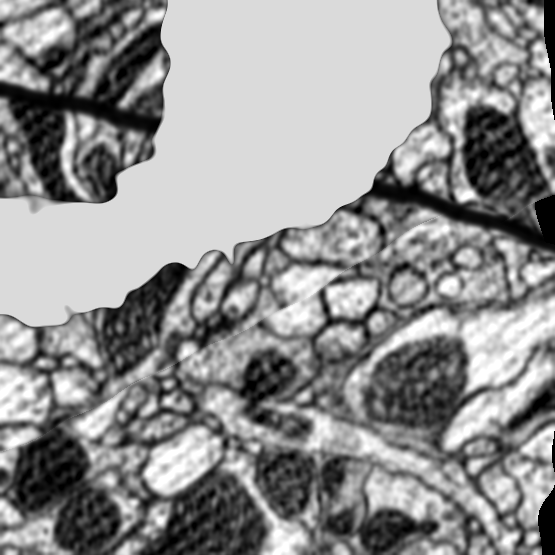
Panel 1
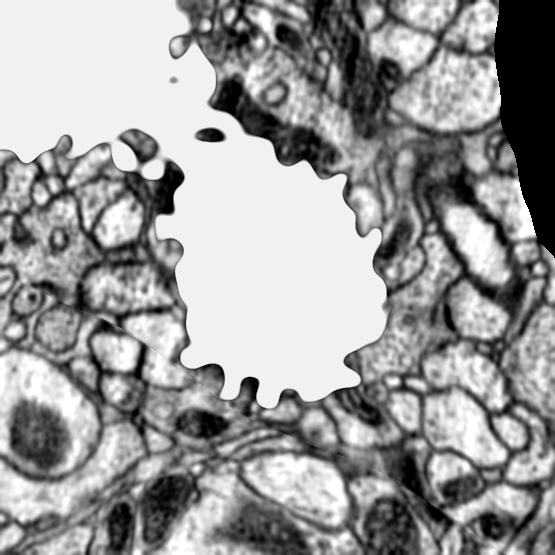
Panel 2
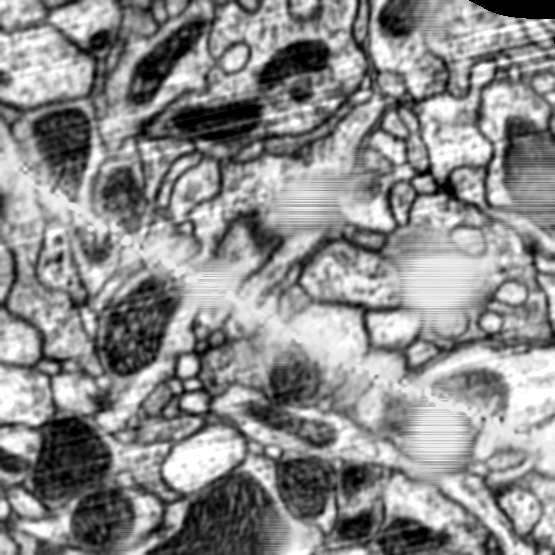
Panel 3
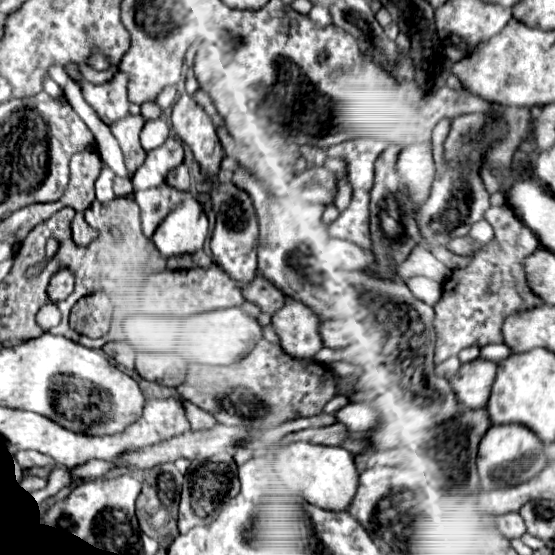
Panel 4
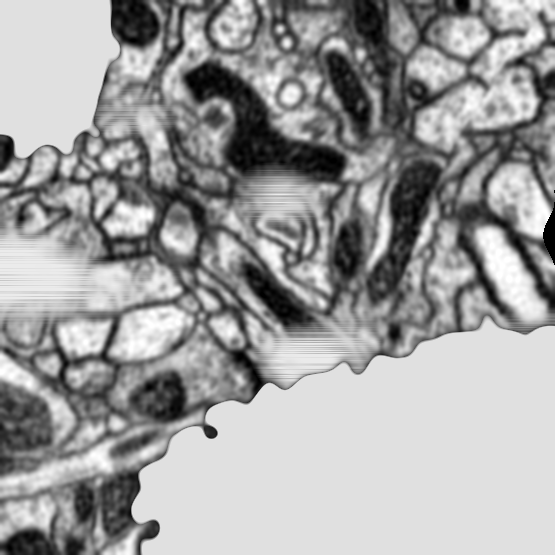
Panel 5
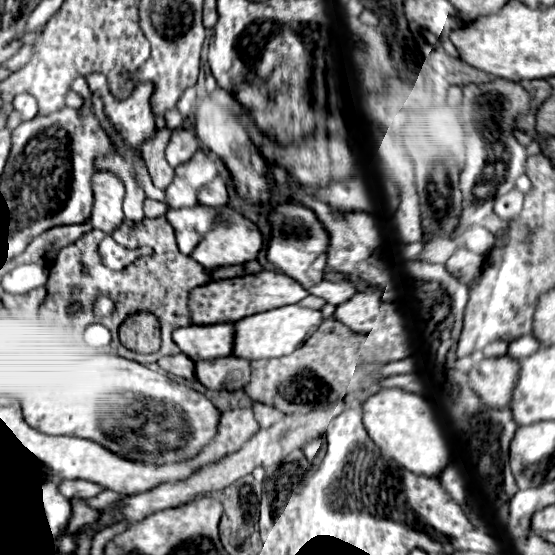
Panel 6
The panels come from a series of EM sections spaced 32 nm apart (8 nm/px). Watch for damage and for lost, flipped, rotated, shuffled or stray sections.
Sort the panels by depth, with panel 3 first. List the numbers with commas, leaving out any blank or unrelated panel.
3, 1, 5, 6, 4, 2

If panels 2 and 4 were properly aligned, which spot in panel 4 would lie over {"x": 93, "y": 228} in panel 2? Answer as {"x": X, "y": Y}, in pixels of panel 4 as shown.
{"x": 154, "y": 235}

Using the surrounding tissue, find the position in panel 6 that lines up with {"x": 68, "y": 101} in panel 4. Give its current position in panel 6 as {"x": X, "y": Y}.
{"x": 94, "y": 117}

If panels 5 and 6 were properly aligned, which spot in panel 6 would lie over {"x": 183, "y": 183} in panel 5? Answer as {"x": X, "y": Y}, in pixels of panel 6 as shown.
{"x": 283, "y": 186}

